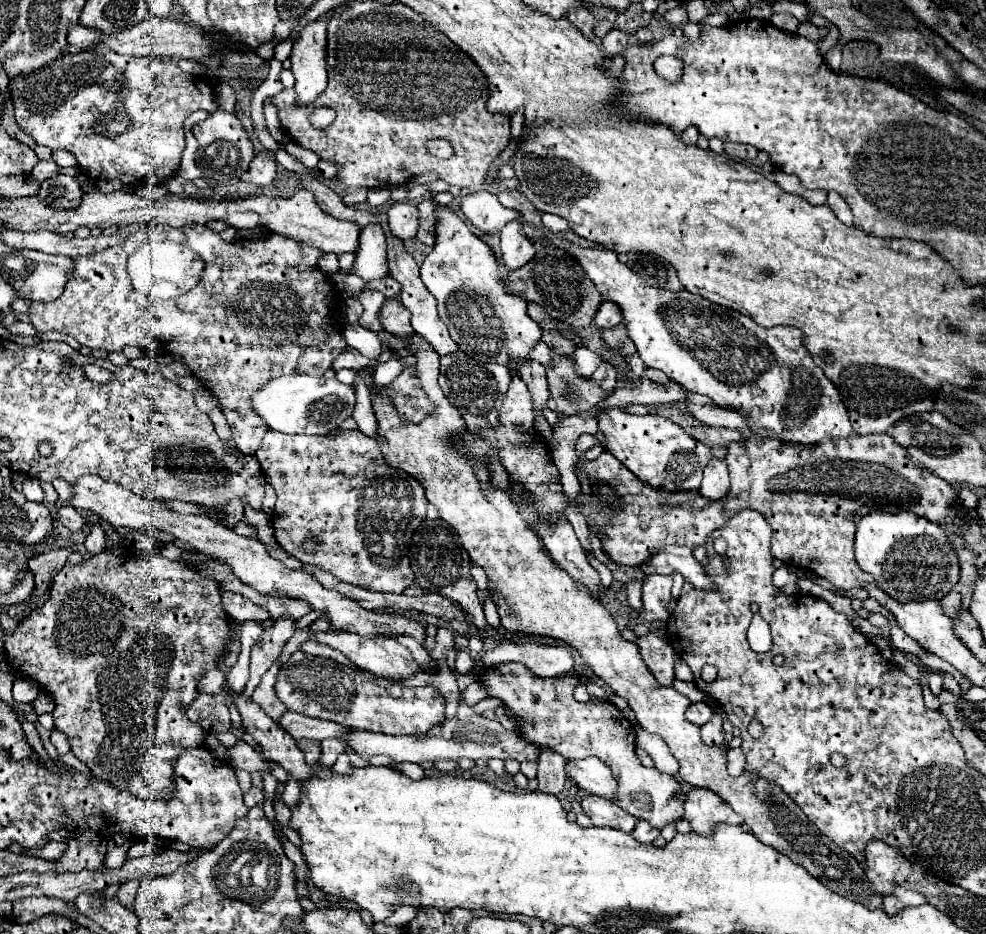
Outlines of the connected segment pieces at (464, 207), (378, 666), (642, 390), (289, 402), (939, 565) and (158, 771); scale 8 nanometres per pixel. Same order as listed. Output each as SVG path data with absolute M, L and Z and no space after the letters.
M482 190L482 192L474 192L468 194L466 198L462 198L460 202L460 210L464 212L464 216L484 234L500 234L500 230L506 226L506 222L518 218L524 224L526 236L530 236L530 240L534 242L542 242L542 234L532 230L526 220L512 208L504 208L498 202L498 196Z
M330 628L330 630L316 630L314 632L314 638L316 642L324 644L324 646L330 646L334 650L340 650L350 662L354 662L356 666L376 674L376 676L390 676L390 678L402 678L406 674L414 674L420 670L420 666L412 660L410 652L398 644L394 638L388 638L388 636L358 636L356 632L350 632L350 630L342 630L342 628Z
M644 380L640 384L636 384L634 388L620 388L616 390L614 396L610 396L610 400L606 400L606 404L614 404L614 406L630 406L630 404L646 404L648 408L658 408L664 404L682 404L688 400L686 396L686 388L670 382L670 384L658 384L652 380Z
M280 376L270 380L258 394L254 394L254 410L266 426L284 434L326 434L328 430L340 428L340 424L352 416L356 406L354 388L336 378L314 378L314 376Z
M906 510L898 514L870 512L856 524L854 554L858 566L872 574L876 586L898 602L940 600L958 582L958 558L946 540L946 532L920 516Z
M104 550L96 554L90 560L82 560L80 564L66 562L62 570L56 574L52 586L50 586L50 598L36 610L32 610L26 618L22 618L14 632L4 632L2 642L8 654L8 664L14 668L18 676L30 678L38 682L46 692L54 698L54 726L64 730L70 742L72 752L78 760L82 760L96 778L110 780L116 788L128 788L138 798L144 800L158 800L158 798L170 798L172 790L172 762L178 758L178 754L186 748L196 748L204 744L204 730L198 728L198 724L190 722L184 714L186 706L194 696L198 696L198 682L204 676L204 672L212 672L218 664L218 658L222 656L226 648L226 640L230 636L230 620L226 610L222 608L222 594L216 580L202 576L198 570L190 568L186 562L172 562L160 554L148 554L140 556L134 550L124 550L122 554L114 554L112 550Z

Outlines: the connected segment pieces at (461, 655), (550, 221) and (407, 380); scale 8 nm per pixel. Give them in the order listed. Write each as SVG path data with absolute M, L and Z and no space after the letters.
M460 650L458 652L458 656L456 656L456 670L458 672L470 672L470 668L472 668L472 664L474 664L474 658L472 658L472 654L470 652L466 652L466 650Z
M542 214L542 222L550 232L564 232L568 228L568 222L554 214Z
M414 366L406 368L388 388L382 388L382 394L394 398L394 404L406 420L422 420L426 418L434 406L426 400L422 388L418 388L418 380L414 380Z

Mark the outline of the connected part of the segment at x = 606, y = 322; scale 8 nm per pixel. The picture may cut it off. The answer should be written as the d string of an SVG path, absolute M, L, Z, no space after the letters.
M602 302L600 310L598 310L596 318L594 318L594 324L598 328L606 330L606 328L616 326L618 322L622 322L622 310L620 310L620 306L612 304L612 302Z

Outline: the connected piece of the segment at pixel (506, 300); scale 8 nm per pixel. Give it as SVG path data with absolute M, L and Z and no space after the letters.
M436 204L436 244L420 266L428 292L438 300L438 316L462 352L476 364L498 362L510 366L514 360L530 358L530 348L542 338L540 326L528 316L524 298L506 292L492 246L470 232L468 224L450 208Z

